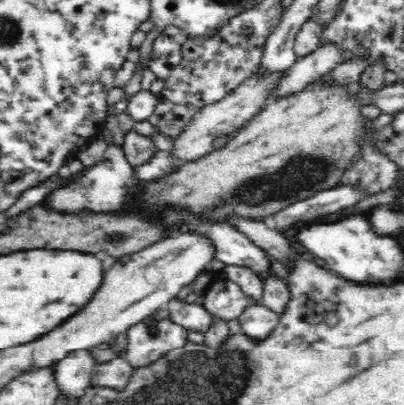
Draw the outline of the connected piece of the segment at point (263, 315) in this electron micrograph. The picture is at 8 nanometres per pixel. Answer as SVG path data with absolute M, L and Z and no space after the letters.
M254 302L244 309L238 320L242 332L255 338L265 338L277 327L280 314L261 302Z

